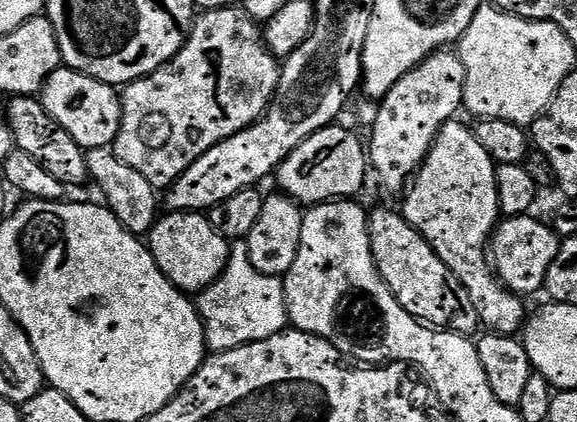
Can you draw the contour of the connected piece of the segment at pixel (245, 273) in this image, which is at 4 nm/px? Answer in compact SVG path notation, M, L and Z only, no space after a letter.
M248 240L232 242L223 275L196 294L195 304L205 328L205 344L214 354L247 343L259 343L259 339L271 339L271 335L284 333L289 325L285 282L280 277L263 275L263 271L255 268L255 263L251 263Z

